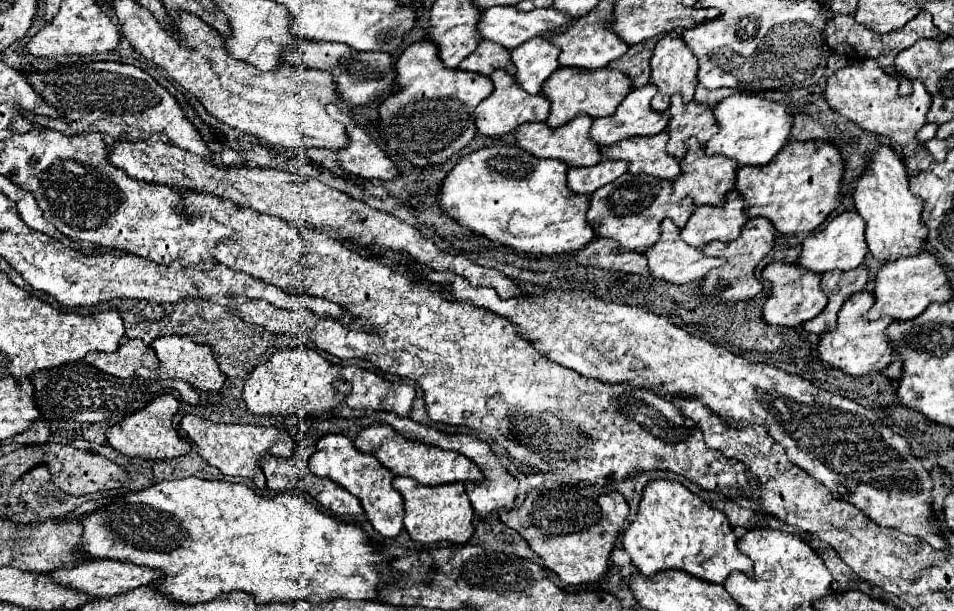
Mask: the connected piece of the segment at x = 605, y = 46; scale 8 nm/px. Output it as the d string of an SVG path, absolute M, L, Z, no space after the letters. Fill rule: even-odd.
M602 2L594 10L590 10L588 14L576 18L574 24L566 32L556 32L556 34L552 32L552 34L544 36L550 44L554 44L554 46L558 46L562 50L560 58L558 58L560 66L596 70L596 68L604 68L612 60L618 60L628 50L626 42L622 42L618 36L614 36L612 30L604 28L604 22L612 20L612 8L614 8L612 2Z

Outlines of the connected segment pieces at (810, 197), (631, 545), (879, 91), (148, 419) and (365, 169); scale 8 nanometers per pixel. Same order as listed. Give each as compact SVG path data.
M790 140L770 164L736 170L736 190L744 198L748 218L768 218L778 234L816 230L840 204L840 180L844 164L838 150L828 142Z
M652 480L644 488L638 514L624 532L624 550L642 576L654 578L658 572L682 570L706 582L724 584L730 572L752 572L752 562L736 548L736 536L724 512L706 504L676 480Z
M862 60L854 62L852 66L840 68L836 74L832 74L826 82L826 102L828 106L858 124L860 128L888 136L890 140L898 142L904 154L906 172L912 176L912 172L920 172L924 166L930 166L932 156L926 152L926 148L914 138L916 132L926 124L926 110L930 108L930 94L926 88L922 88L922 82L914 80L914 90L910 96L900 96L896 92L896 80L884 74L880 64L876 60Z
M160 394L156 400L152 400L146 408L140 412L124 418L122 422L114 424L108 432L108 444L118 450L120 454L128 458L146 458L146 460L166 460L166 458L178 458L190 452L190 442L186 438L180 438L176 426L174 426L174 414L178 410L178 400L172 394Z
M326 104L326 112L332 114L334 120L344 122L348 144L344 148L334 150L340 166L362 178L380 178L392 180L398 174L396 164L372 142L372 138L354 124L354 120L342 112L336 104Z

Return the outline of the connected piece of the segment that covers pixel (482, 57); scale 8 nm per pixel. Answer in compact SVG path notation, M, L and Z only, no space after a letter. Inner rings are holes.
M482 40L476 46L476 50L460 62L458 68L466 70L466 72L476 72L482 76L490 76L492 70L502 68L510 76L514 76L514 64L510 62L510 50L506 50L504 46L498 46L494 42L488 42L488 40Z

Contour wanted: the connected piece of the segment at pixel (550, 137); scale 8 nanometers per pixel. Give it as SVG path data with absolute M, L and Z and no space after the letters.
M580 114L568 124L564 124L562 128L550 128L544 122L522 124L516 128L514 136L516 136L516 146L520 146L522 150L526 150L536 158L556 158L568 166L594 166L600 162L600 154L598 154L600 148L590 140L590 126L592 126L590 116Z

